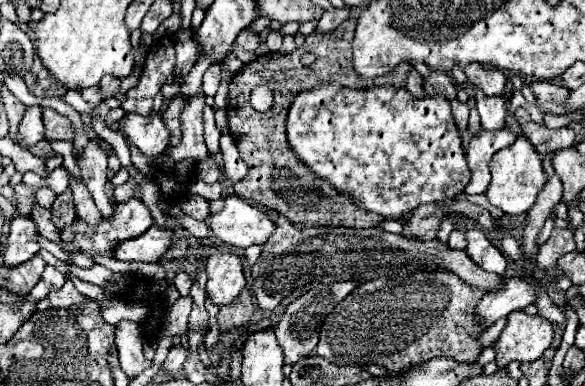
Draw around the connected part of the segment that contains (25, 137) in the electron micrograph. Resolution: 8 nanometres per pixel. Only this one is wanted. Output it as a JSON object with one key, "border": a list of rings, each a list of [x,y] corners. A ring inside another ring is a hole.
{"border":[[[30,106],[20,122],[20,146],[28,148],[44,140],[44,124],[42,124],[42,108]]]}

